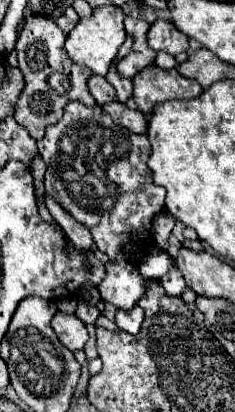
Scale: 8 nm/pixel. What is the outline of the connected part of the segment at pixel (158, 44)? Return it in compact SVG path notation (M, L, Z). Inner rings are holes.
M157 19L149 31L147 31L147 43L153 51L165 51L171 55L183 53L189 47L189 39L177 31L177 27L171 21Z

